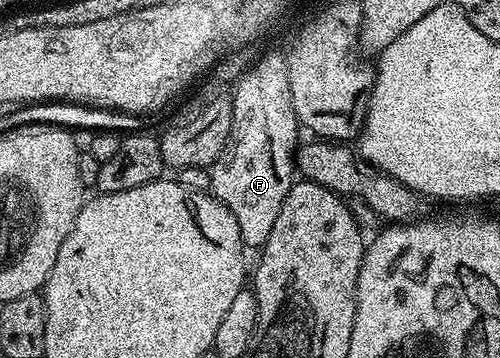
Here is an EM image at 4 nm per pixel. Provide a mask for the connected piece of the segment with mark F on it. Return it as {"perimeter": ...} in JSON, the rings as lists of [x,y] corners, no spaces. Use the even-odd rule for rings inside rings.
{"perimeter":[[[281,51],[267,52],[239,81],[235,84],[235,96],[231,101],[231,129],[225,142],[225,150],[221,150],[215,163],[210,165],[211,192],[219,203],[225,205],[229,214],[237,218],[237,226],[241,230],[244,245],[261,246],[269,238],[273,230],[273,222],[277,222],[277,213],[281,211],[281,202],[285,202],[285,194],[289,194],[293,177],[296,175],[295,154],[300,143],[301,125],[293,110],[293,94],[289,94],[289,70],[286,55]]]}

